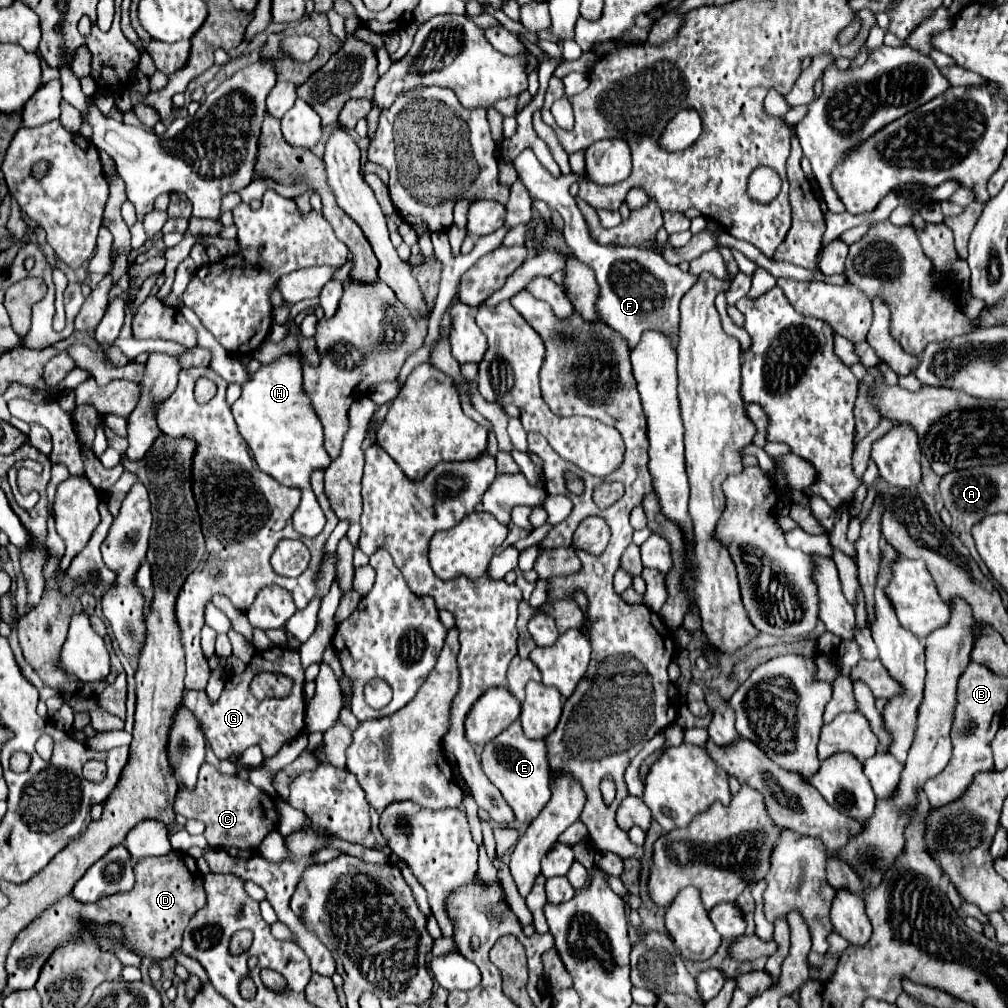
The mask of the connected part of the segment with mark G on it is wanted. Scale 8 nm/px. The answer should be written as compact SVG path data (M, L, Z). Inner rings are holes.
M274 645L258 653L258 659L264 661L264 667L258 667L258 671L280 673L294 681L288 697L264 701L254 699L254 695L250 693L250 681L256 677L256 659L252 659L242 673L232 673L226 677L224 691L216 705L210 703L204 690L190 690L184 695L184 705L196 715L196 719L200 719L200 727L204 727L206 739L220 759L228 759L232 753L242 753L250 745L260 745L264 749L264 757L270 759L280 751L284 743L292 741L304 729L304 669L300 665L298 651Z

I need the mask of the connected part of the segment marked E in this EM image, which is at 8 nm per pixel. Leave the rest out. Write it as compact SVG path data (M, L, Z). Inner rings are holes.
M514 721L508 729L484 745L482 769L514 809L516 819L524 825L532 823L532 819L540 815L548 803L548 795L552 795L545 740L528 739L520 727L520 721Z

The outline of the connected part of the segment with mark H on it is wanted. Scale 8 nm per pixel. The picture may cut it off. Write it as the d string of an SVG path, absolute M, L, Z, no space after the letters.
M286 355L276 363L262 365L242 385L242 395L232 405L232 413L260 471L266 471L280 485L300 489L300 504L292 516L294 529L304 537L316 537L324 528L326 518L310 487L310 473L318 467L326 469L332 459L322 445L322 425L302 389L300 359Z

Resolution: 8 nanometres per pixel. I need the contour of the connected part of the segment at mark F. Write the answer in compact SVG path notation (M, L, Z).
M526 149L514 159L514 167L518 173L518 179L528 189L530 197L538 197L544 203L548 203L550 209L556 209L560 217L564 219L564 239L576 259L582 263L588 263L596 271L596 279L600 285L600 297L598 297L598 311L606 325L610 325L616 333L620 333L628 341L628 349L634 349L642 337L644 331L658 331L666 335L672 343L672 349L676 349L678 343L678 323L680 323L680 311L678 303L682 295L694 285L694 275L684 273L678 269L678 265L666 263L666 259L654 251L646 251L640 247L604 247L598 245L588 231L586 221L582 219L580 209L576 207L574 197L570 195L570 185L574 181L580 181L582 175L562 175L554 177L550 175L542 163L536 159L536 155Z

